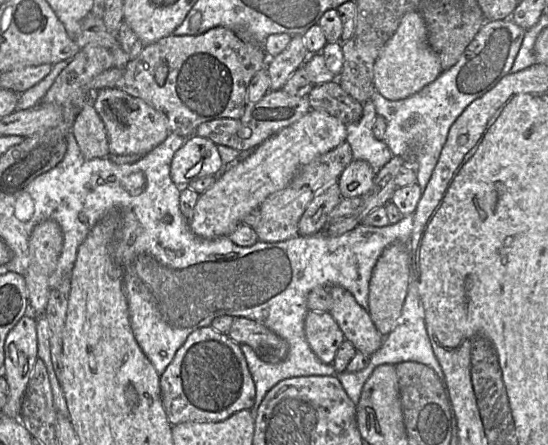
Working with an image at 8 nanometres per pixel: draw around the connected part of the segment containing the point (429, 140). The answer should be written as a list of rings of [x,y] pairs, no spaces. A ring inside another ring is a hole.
[[[511,18],[486,21],[457,63],[420,91],[397,101],[387,100],[376,90],[372,94],[370,100],[376,113],[386,119],[383,141],[393,156],[402,157],[404,161],[412,147],[415,161],[411,166],[415,169],[416,183],[422,191],[431,178],[450,127],[470,103],[483,96],[510,73],[525,33],[526,30]],[[407,119],[413,119],[413,125],[403,130],[402,123]]]

